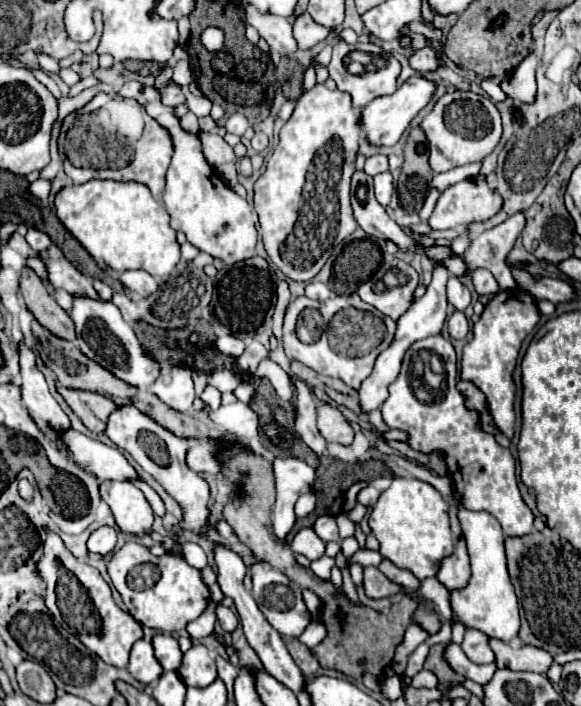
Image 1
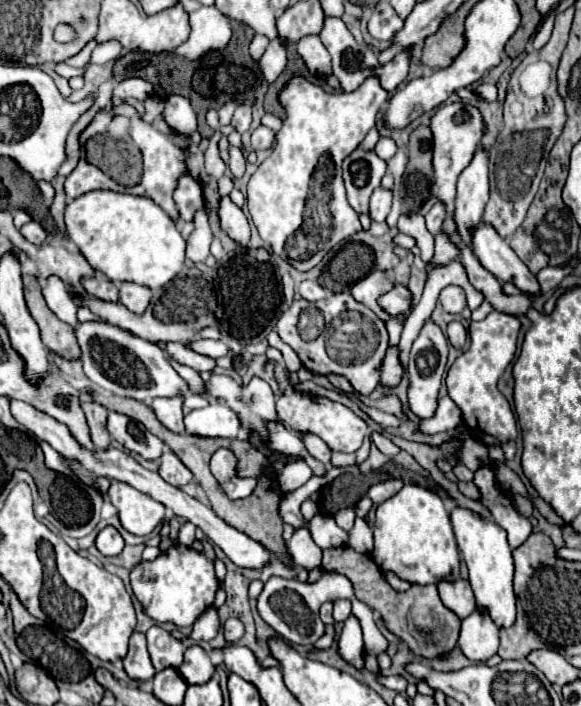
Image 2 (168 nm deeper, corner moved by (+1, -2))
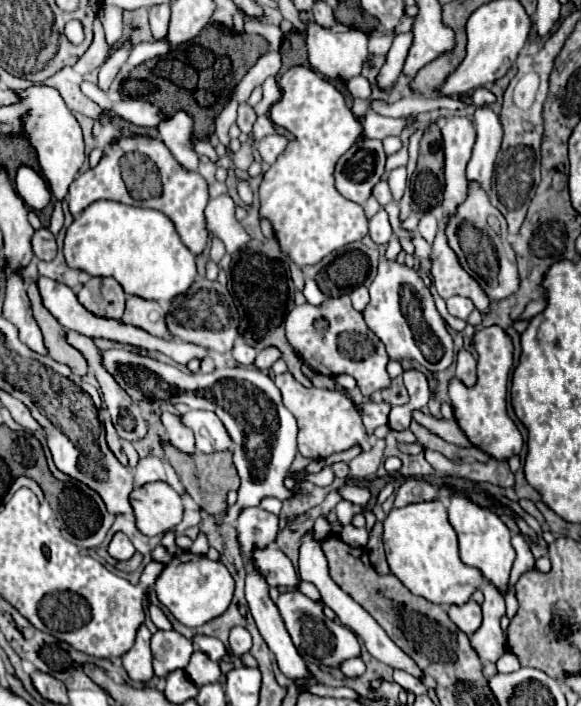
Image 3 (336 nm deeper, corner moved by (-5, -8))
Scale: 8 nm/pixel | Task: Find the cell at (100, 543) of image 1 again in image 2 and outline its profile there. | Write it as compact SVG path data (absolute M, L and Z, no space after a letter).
M104 527L96 537L96 549L106 557L118 555L122 547L124 547L124 539L120 537L120 533L114 527Z

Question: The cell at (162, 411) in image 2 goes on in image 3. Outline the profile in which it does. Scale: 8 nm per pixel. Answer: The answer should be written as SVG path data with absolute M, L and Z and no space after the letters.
M164 411L162 413L162 425L166 429L168 441L182 453L192 455L194 453L194 433L188 427L182 427L182 423L178 423L178 415Z

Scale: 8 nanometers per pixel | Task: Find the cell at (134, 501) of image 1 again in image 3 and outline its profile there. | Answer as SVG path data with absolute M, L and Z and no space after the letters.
M164 481L136 487L130 493L130 503L136 513L136 527L148 537L166 533L182 521L182 499Z

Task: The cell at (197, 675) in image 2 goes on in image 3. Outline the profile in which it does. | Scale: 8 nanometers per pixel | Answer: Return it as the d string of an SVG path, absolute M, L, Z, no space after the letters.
M194 651L192 659L186 667L186 673L190 675L190 679L202 687L208 683L216 683L220 679L220 667L218 663L214 663L212 659L206 659L206 655L202 655L202 651Z

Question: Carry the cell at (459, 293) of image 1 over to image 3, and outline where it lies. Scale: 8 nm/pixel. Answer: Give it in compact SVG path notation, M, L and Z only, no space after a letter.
M450 297L446 305L448 305L448 313L458 319L468 319L468 315L474 311L474 303L466 297Z

